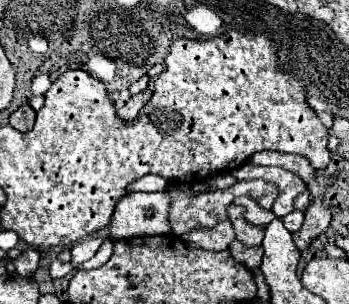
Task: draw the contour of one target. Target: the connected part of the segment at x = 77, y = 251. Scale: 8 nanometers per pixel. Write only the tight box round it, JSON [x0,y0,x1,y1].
[70,238,104,264]

